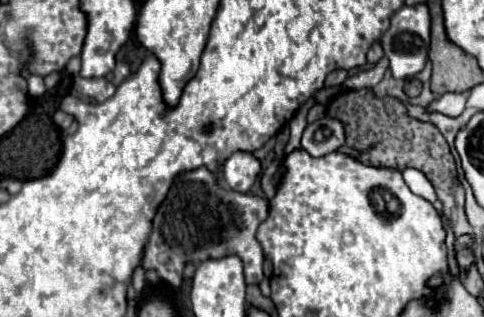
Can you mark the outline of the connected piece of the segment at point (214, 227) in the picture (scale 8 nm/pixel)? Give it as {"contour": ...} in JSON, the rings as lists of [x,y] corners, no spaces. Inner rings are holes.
{"contour":[[[207,167],[179,173],[153,217],[153,231],[143,255],[147,281],[153,285],[181,285],[183,265],[187,261],[197,265],[209,257],[223,257],[229,253],[241,257],[247,283],[259,283],[259,277],[263,281],[263,251],[255,233],[267,217],[267,203],[265,197],[227,189]]]}

